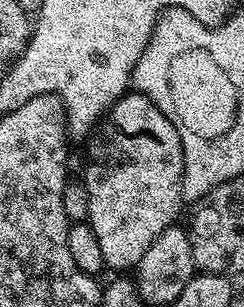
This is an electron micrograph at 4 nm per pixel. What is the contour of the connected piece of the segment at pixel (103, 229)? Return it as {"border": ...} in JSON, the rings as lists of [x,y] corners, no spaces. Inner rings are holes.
{"border":[[[125,93],[95,124],[86,143],[87,168],[81,175],[81,181],[86,185],[89,197],[87,222],[101,245],[107,267],[115,270],[115,273],[127,273],[127,270],[130,272],[138,268],[149,245],[153,245],[153,241],[157,241],[165,229],[176,226],[178,219],[175,218],[185,206],[181,137],[173,121],[169,121],[169,117],[165,117],[165,113],[161,113],[147,95]]]}

